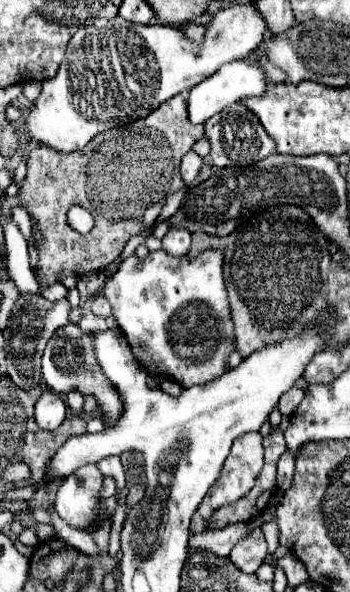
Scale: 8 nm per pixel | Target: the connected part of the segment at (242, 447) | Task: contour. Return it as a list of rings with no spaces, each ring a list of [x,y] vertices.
[[[247,433],[245,437],[239,437],[237,441],[233,441],[233,447],[231,447],[231,453],[221,469],[221,475],[217,479],[217,483],[213,485],[213,489],[209,489],[209,493],[205,495],[205,499],[201,501],[197,513],[193,515],[191,519],[191,533],[203,533],[205,527],[207,527],[207,521],[209,517],[213,515],[213,511],[225,503],[235,503],[237,499],[245,497],[253,485],[255,485],[255,479],[259,475],[263,467],[263,447],[261,447],[261,433]]]

